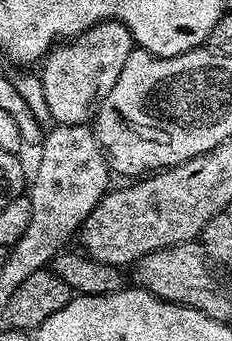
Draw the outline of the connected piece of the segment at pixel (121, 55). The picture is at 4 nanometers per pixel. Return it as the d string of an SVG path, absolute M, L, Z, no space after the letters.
M113 19L99 21L84 33L79 33L78 36L49 49L42 61L44 70L40 73L40 89L44 92L44 105L48 108L49 115L53 117L51 120L58 125L85 124L93 116L93 106L103 101L108 96L110 87L118 83L118 75L122 75L122 67L126 67L126 59L130 59L133 48L134 42L130 31L121 21Z

